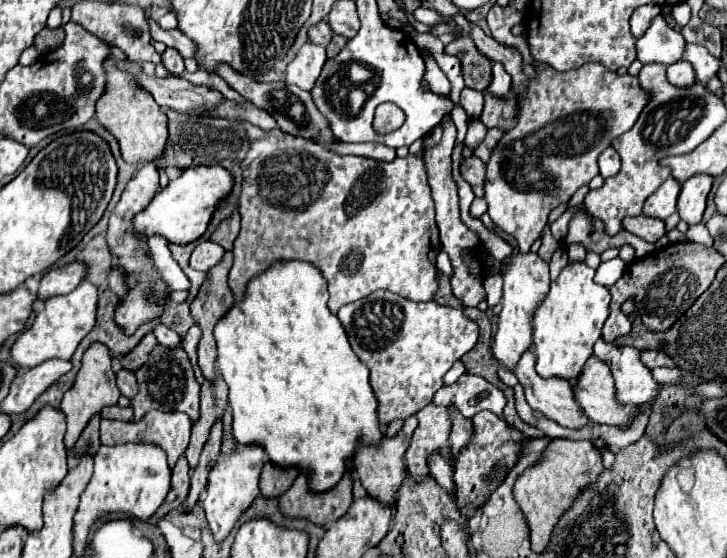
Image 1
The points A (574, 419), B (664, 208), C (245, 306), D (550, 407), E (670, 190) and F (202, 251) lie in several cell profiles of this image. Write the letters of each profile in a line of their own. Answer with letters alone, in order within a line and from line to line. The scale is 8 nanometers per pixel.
A D
B E
C
F

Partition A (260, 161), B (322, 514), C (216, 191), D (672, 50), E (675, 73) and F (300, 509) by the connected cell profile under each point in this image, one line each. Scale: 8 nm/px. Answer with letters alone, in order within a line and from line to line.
A
B F
C
D
E

